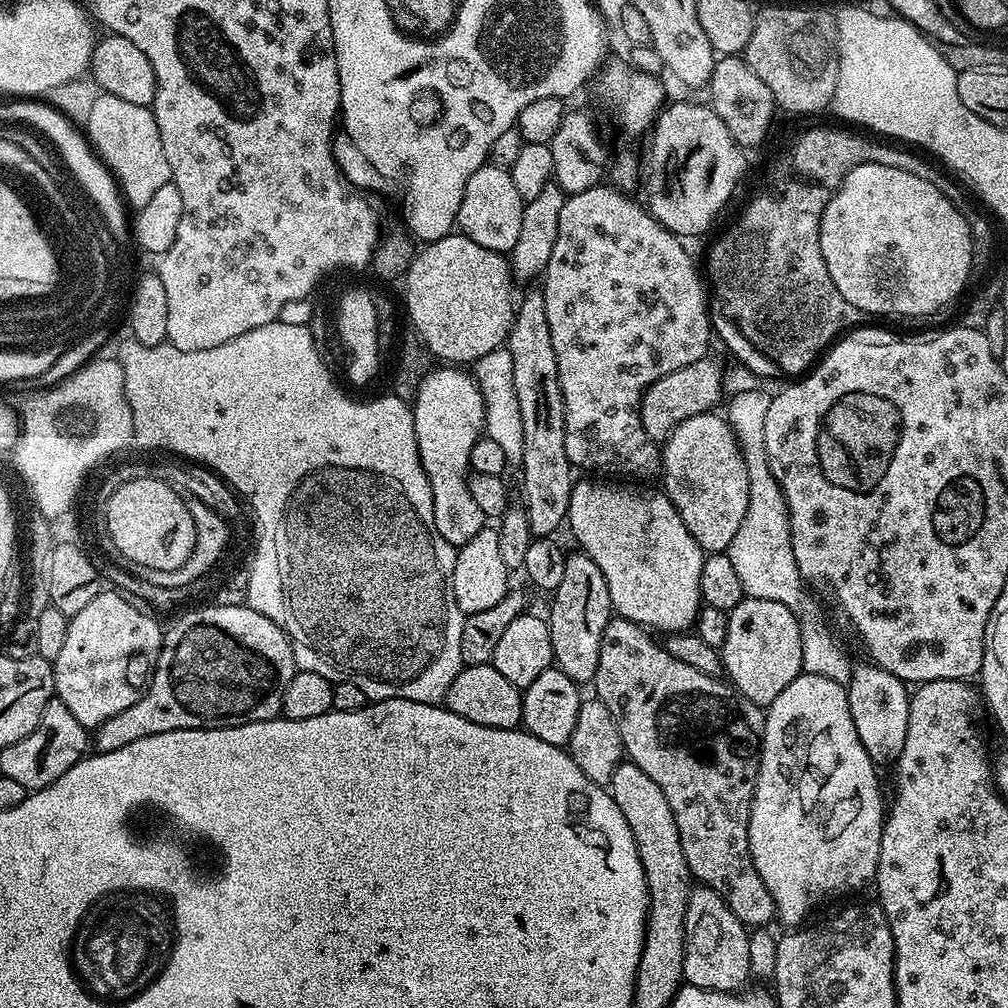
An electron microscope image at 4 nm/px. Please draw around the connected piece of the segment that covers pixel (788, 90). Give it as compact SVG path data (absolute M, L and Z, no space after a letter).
M764 8L755 13L756 25L750 34L750 42L744 47L742 53L744 60L750 66L750 70L754 70L754 74L758 74L758 78L762 78L762 82L766 82L766 86L770 86L770 94L776 99L777 105L781 109L784 108L793 114L803 113L823 113L823 108L826 109L831 105L834 98L834 90L838 86L838 62L840 54L836 50L836 22L833 13L830 11L823 12L820 8Z

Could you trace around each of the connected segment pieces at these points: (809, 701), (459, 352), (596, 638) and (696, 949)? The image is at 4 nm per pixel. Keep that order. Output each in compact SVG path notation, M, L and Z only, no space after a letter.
M801 672L774 702L767 705L764 714L764 733L760 739L760 765L758 766L758 778L754 786L754 798L750 806L750 822L748 823L748 841L750 842L750 854L754 862L754 870L758 870L758 878L770 890L770 898L776 907L775 919L781 920L785 929L792 930L803 925L804 920L811 914L812 908L819 906L823 900L831 896L844 896L847 892L856 892L873 883L876 879L876 867L878 866L878 854L882 842L882 830L886 815L886 798L880 794L880 780L876 777L877 765L872 763L870 754L866 754L866 746L862 746L862 738L858 738L858 730L854 730L854 718L850 718L850 702L848 690L845 685L834 682L825 676L819 676L813 672Z
M449 234L425 243L417 251L412 257L408 273L402 277L403 284L404 304L408 307L411 331L419 336L437 361L452 366L472 366L478 358L482 358L482 354L490 354L490 350L505 347L514 317L514 277L509 257L505 253L486 250L486 246L470 242L470 238Z
M575 552L566 558L562 586L558 586L556 591L551 593L552 609L546 612L546 619L555 667L564 671L578 686L585 686L584 684L591 685L595 681L602 634L608 621L613 619L614 611L602 570L584 552Z
M703 886L693 887L686 902L685 981L693 988L708 988L711 992L743 989L752 968L752 944L748 941L748 932L746 925L719 894Z

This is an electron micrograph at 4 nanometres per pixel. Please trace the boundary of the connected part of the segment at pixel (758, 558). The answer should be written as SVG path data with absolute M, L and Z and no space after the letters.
M757 386L735 393L732 401L727 401L726 419L740 442L746 474L750 478L750 502L746 506L746 518L742 518L742 526L738 526L738 534L734 534L734 542L730 542L726 554L742 581L745 596L770 598L770 602L782 602L787 608L796 610L804 600L806 584L794 558L784 492L766 458L766 410L770 410L772 396L764 393L762 388Z

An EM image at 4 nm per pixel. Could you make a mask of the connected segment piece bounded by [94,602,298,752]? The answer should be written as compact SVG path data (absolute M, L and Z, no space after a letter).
M208 602L205 608L188 612L172 629L165 631L160 656L152 669L146 691L122 714L102 722L94 732L96 752L118 750L135 740L183 728L237 728L263 720L275 720L284 706L286 686L298 669L288 636L270 618L243 604L218 605Z

